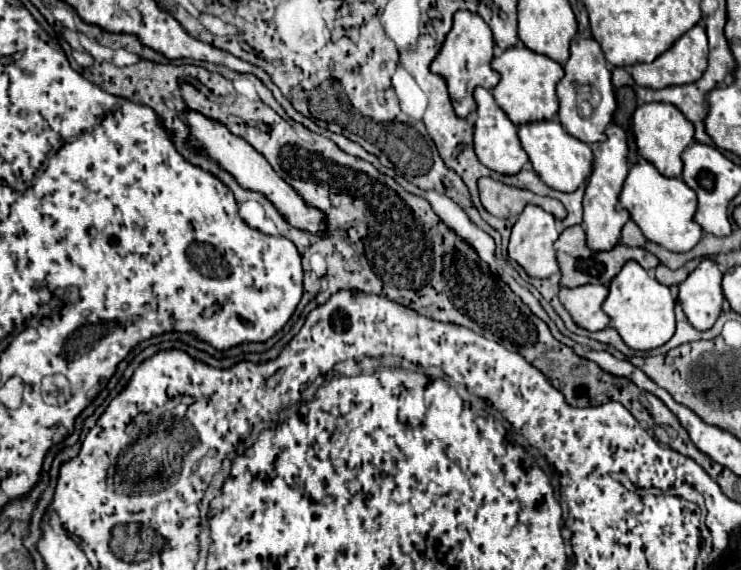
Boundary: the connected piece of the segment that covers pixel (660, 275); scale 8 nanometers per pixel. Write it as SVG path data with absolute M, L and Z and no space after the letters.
M659 264L655 268L655 278L665 286L679 286L685 280L685 266L679 270L671 270L671 268Z

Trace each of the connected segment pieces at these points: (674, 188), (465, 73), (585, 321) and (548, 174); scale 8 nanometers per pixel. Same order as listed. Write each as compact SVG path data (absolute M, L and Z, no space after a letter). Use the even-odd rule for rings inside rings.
M639 160L629 170L629 176L627 176L621 196L619 196L619 206L629 210L631 220L641 228L645 238L649 238L651 242L655 242L671 252L687 252L703 236L701 226L697 226L697 222L693 222L693 216L697 210L695 192L681 178L665 178L647 160Z
M461 10L461 12L455 14L453 28L447 34L445 42L441 44L441 50L439 50L437 58L431 62L431 72L445 78L455 114L459 118L467 118L471 112L477 110L477 104L473 100L473 90L477 86L483 86L483 88L491 90L499 82L499 74L491 70L493 46L495 46L493 34L479 14L473 14L473 12L467 12L467 10Z
M585 284L577 288L561 288L559 300L567 308L577 326L595 332L611 324L609 316L601 310L601 304L605 302L607 294L609 294L607 286Z
M543 120L543 122L531 122L519 126L519 140L529 154L529 160L533 164L533 170L537 176L553 190L559 192L575 192L591 174L593 170L593 152L591 148L573 138L563 130L563 126L555 120Z

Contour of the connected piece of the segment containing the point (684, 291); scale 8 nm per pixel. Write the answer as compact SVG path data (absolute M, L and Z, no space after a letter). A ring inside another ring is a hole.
M703 258L701 264L679 286L681 306L693 328L709 330L717 322L725 300L721 278L723 274L717 262Z

